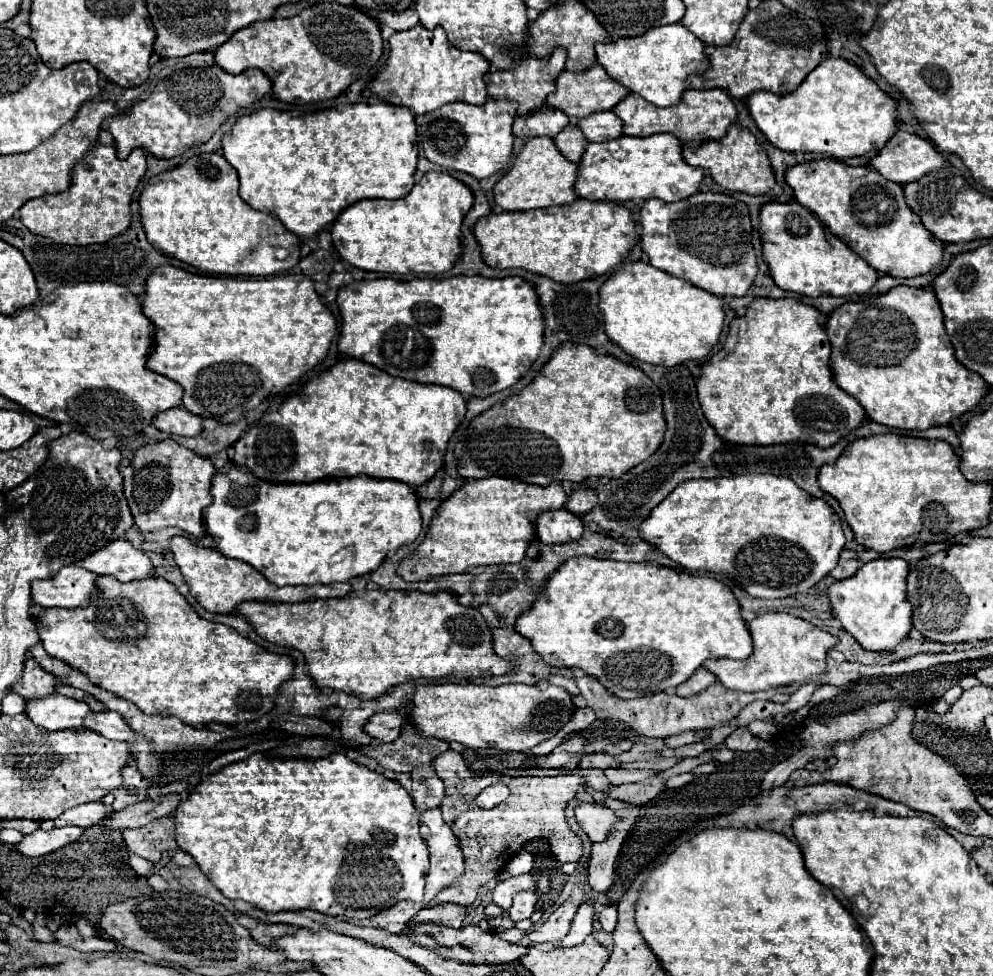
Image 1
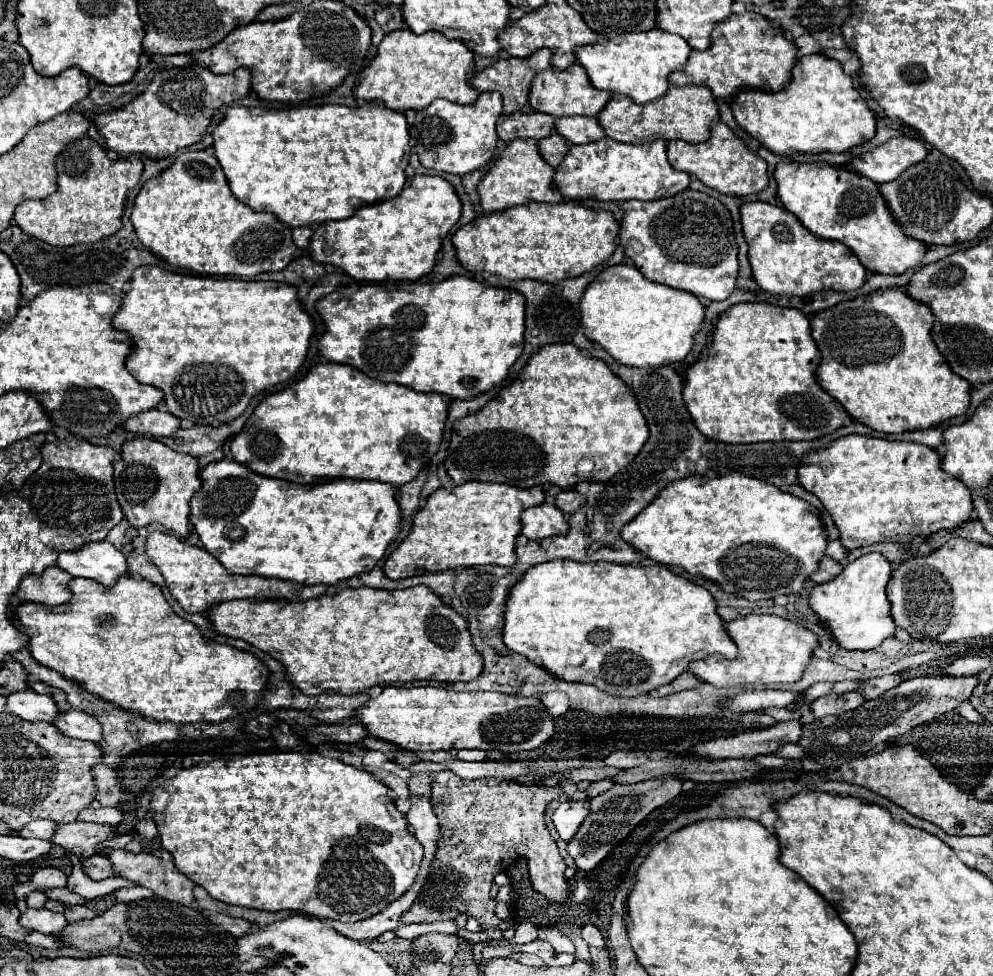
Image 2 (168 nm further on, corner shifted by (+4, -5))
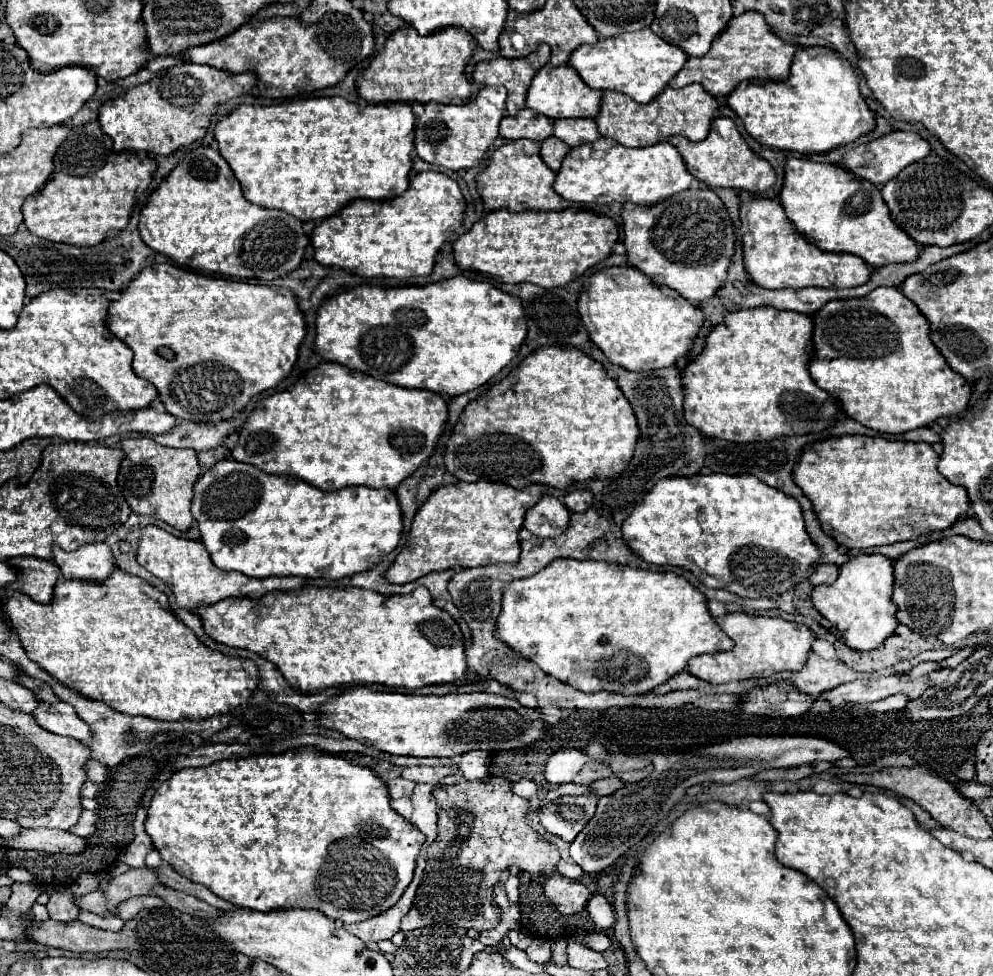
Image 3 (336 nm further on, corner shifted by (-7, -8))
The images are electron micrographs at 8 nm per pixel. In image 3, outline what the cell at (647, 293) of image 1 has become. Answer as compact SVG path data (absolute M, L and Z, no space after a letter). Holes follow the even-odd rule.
M631 265L606 267L587 279L579 295L579 313L587 325L591 341L605 353L605 357L629 371L651 371L659 367L671 367L683 355L689 355L693 341L703 327L703 311L679 297L667 285L655 285L651 277Z

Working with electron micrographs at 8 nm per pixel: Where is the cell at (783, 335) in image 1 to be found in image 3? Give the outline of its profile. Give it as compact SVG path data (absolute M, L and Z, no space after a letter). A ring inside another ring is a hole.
M773 307L741 309L727 313L725 319L707 335L703 353L683 369L685 417L703 435L735 443L773 441L779 437L821 433L829 429L839 415L837 401L815 385L809 375L813 351L813 319L797 311L779 311Z

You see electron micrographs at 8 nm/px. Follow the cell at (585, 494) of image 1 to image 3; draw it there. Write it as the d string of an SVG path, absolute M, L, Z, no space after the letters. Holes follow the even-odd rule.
M587 489L571 491L571 493L567 493L567 497L565 497L565 507L567 507L571 513L585 513L591 505L593 505L593 493L587 491Z

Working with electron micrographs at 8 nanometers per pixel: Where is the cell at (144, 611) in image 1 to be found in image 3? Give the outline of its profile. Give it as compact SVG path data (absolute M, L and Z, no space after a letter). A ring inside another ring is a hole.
M117 569L103 585L61 577L51 603L35 603L23 593L13 593L5 603L27 655L57 681L97 699L127 715L147 715L159 721L201 721L217 713L229 713L245 703L259 685L259 669L251 659L229 657L203 645L197 635L169 609L169 599L149 581Z

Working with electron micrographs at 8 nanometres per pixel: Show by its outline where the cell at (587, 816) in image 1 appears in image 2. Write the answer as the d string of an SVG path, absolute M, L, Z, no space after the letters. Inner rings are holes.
M568 800L552 812L552 822L564 842L572 840L580 824L590 812L590 800Z

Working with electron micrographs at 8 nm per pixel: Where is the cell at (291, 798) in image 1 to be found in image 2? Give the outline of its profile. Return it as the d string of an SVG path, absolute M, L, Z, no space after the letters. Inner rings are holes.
M278 750L278 752L250 754L250 756L234 756L228 760L218 758L212 762L196 764L192 768L182 768L174 778L170 778L168 782L152 790L152 800L150 800L146 818L156 822L160 846L172 854L174 866L184 876L188 876L194 884L200 884L212 898L226 904L268 910L268 912L292 910L292 912L302 912L314 918L322 918L322 920L330 918L340 922L358 922L358 920L370 918L378 914L382 908L386 908L392 900L400 898L412 886L422 860L422 846L410 834L404 814L396 810L394 800L390 798L390 788L378 782L370 772L348 766L336 758L326 758L314 750L306 750L306 752Z

